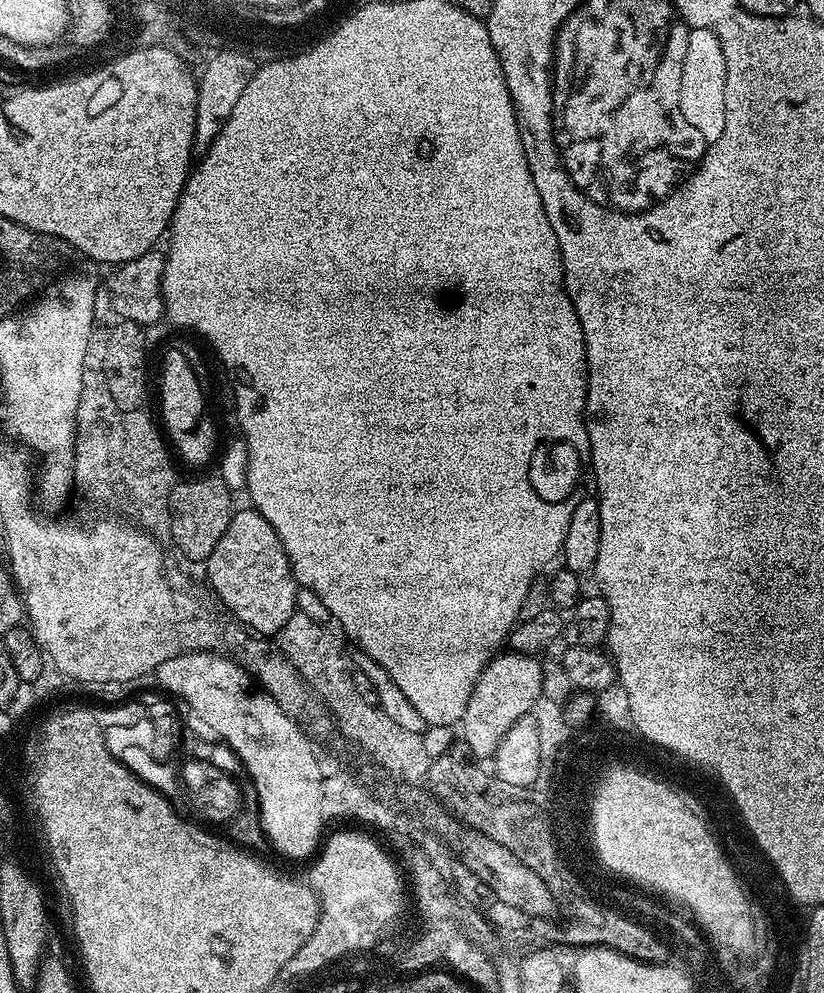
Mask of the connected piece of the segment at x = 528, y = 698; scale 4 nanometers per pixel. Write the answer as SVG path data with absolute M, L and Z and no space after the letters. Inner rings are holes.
M518 656L491 660L482 673L476 695L472 697L472 703L468 703L467 728L468 740L472 742L476 752L487 753L492 750L496 740L500 739L501 733L506 734L520 718L527 716L525 708L532 704L542 681L536 664Z

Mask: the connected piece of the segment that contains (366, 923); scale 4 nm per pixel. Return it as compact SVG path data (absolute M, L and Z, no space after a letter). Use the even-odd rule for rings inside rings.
M340 830L325 839L318 860L310 870L309 881L317 899L324 905L320 922L320 936L314 936L308 946L288 964L286 975L308 972L328 962L330 958L354 946L370 944L396 914L400 904L400 884L394 872L389 851L383 848L367 831Z

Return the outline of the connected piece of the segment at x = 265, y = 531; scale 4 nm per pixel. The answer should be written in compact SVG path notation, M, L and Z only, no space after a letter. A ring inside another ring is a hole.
M245 507L233 511L226 533L212 556L211 574L216 588L249 624L262 632L277 630L288 619L292 609L293 589L288 564L285 563L284 555L281 555L276 536L264 520L252 515Z

